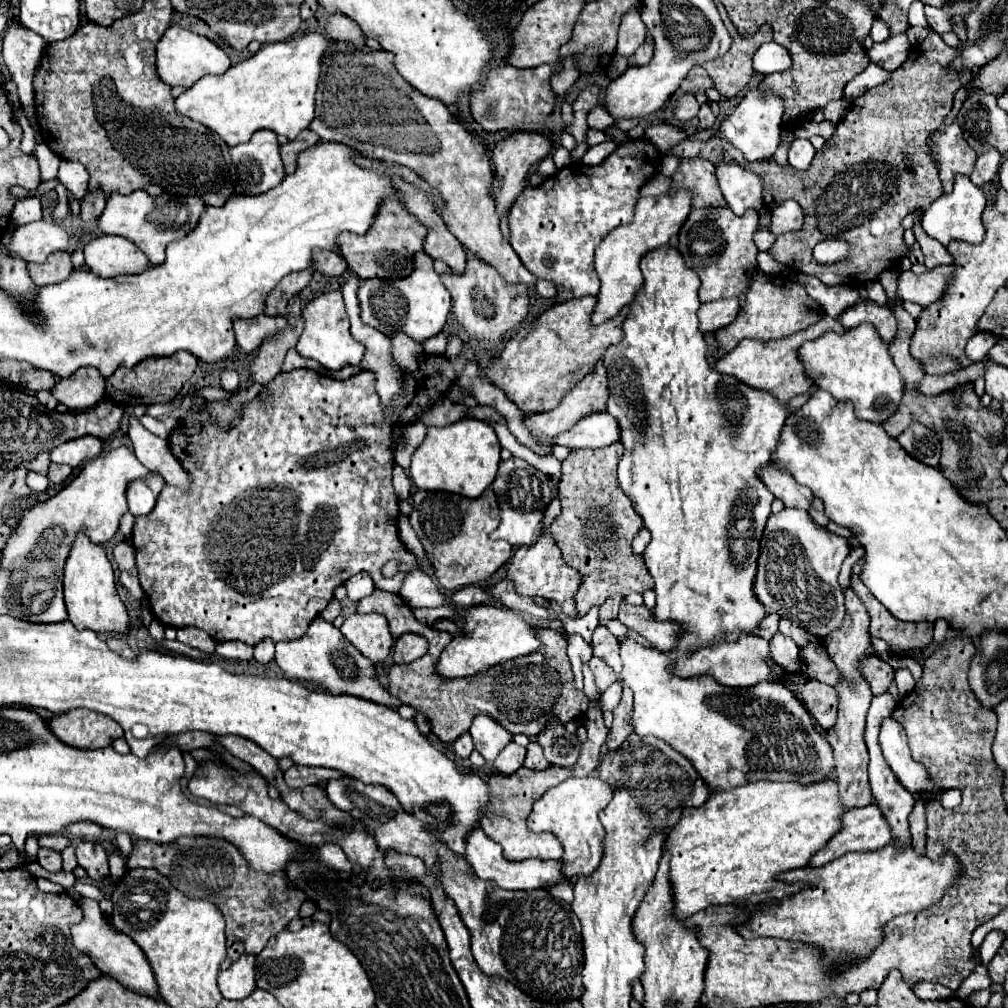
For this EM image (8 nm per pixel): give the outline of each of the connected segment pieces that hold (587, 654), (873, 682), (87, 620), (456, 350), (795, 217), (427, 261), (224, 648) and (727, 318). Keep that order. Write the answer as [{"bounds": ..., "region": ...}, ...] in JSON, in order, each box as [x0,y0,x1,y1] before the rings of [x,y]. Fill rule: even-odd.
[{"bounds":[567,634,593,691],"region":[[[567,634],[567,641],[567,654],[574,674],[574,685],[582,691],[584,687],[582,667],[592,658],[593,646],[577,634]]]},{"bounds":[862,656,894,696],"region":[[[874,656],[874,660],[866,660],[866,664],[862,664],[862,672],[866,672],[872,694],[876,696],[888,692],[890,684],[894,682],[894,668],[884,660],[880,660],[878,656]]]},{"bounds":[64,534,128,632],"region":[[[76,534],[72,550],[64,568],[64,602],[68,620],[78,628],[90,628],[94,632],[120,632],[128,630],[128,612],[116,594],[114,570],[100,544],[92,544],[86,534]]]},{"bounds":[444,336,464,360],"region":[[[452,336],[448,340],[448,346],[446,346],[446,352],[444,354],[446,354],[448,360],[456,360],[462,354],[462,348],[464,348],[464,342],[458,336]]]},{"bounds":[770,200,804,236],"region":[[[786,200],[780,206],[772,210],[772,222],[770,222],[770,232],[774,236],[780,236],[790,230],[800,230],[804,224],[804,214],[798,202]]]},{"bounds":[358,252,452,342],"region":[[[418,252],[414,260],[414,272],[402,280],[362,280],[358,288],[358,300],[362,306],[364,324],[384,332],[390,338],[396,336],[396,332],[404,332],[416,342],[422,342],[442,332],[452,308],[452,300],[440,276],[434,272],[434,260],[426,252]]]},{"bounds":[216,642,253,660],"region":[[[218,642],[216,654],[230,660],[252,660],[253,647],[242,642]]]},{"bounds":[698,296,740,332],"region":[[[738,296],[710,302],[710,304],[702,304],[698,310],[700,330],[702,332],[716,332],[716,330],[728,326],[738,316],[738,310],[740,310],[740,298]]]}]

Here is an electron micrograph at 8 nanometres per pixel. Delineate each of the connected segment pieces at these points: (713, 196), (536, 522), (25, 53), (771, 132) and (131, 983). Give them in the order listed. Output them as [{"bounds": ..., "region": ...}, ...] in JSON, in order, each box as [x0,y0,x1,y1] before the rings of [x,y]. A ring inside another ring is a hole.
[{"bounds":[672,158,726,206],"region":[[[680,158],[678,170],[672,176],[672,188],[690,188],[692,206],[726,206],[726,200],[720,192],[714,164],[704,158]]]},{"bounds":[490,458,554,548],"region":[[[510,458],[506,462],[500,462],[500,470],[498,470],[498,476],[492,484],[492,490],[498,496],[498,504],[502,510],[502,522],[490,534],[490,538],[492,540],[498,540],[498,538],[506,540],[514,548],[534,544],[534,540],[540,532],[540,522],[544,518],[544,512],[546,512],[548,504],[554,500],[548,476],[542,474],[540,470],[536,470],[534,466],[530,466],[526,460]]]},{"bounds":[2,22,44,112],"region":[[[20,22],[8,26],[2,37],[2,58],[18,86],[22,108],[30,112],[34,110],[34,72],[40,66],[44,44],[42,36]]]},{"bounds":[718,88,784,162],"region":[[[758,88],[748,90],[748,94],[742,98],[742,102],[736,106],[736,110],[722,120],[718,134],[726,142],[730,142],[734,148],[738,148],[746,162],[758,162],[768,160],[774,156],[778,144],[780,144],[780,132],[782,132],[782,112],[784,104],[780,96],[774,96],[772,92],[762,92]]]},{"bounds":[72,898,162,1000],"region":[[[82,898],[80,900],[80,906],[84,910],[84,920],[74,924],[72,928],[72,940],[74,940],[74,946],[84,952],[86,956],[90,956],[94,960],[94,964],[110,978],[114,978],[116,982],[120,982],[124,988],[132,990],[132,992],[138,992],[142,996],[152,996],[156,1000],[162,1000],[160,996],[160,990],[158,990],[158,984],[156,984],[156,978],[154,978],[154,972],[150,968],[150,962],[148,958],[144,956],[144,952],[140,950],[138,944],[134,944],[134,940],[130,940],[130,936],[122,934],[122,932],[116,932],[110,928],[106,916],[100,912],[98,908],[98,902],[96,900],[90,900],[90,898]]]}]

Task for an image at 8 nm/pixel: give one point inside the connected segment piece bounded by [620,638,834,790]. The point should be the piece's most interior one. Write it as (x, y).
(732, 736)

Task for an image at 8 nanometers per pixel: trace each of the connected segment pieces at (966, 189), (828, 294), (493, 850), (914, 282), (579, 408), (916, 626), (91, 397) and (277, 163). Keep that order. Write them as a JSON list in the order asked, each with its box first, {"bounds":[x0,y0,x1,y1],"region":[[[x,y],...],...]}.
[{"bounds":[922,174,986,246],"region":[[[958,174],[954,178],[954,190],[952,194],[940,196],[930,204],[928,210],[924,210],[922,216],[922,228],[928,236],[936,238],[942,246],[948,246],[950,240],[964,240],[970,244],[978,244],[984,238],[984,224],[982,224],[982,212],[986,208],[986,196],[982,188],[972,184],[972,180],[964,174]]]},{"bounds":[796,274,858,318],"region":[[[798,274],[796,276],[798,282],[802,282],[802,286],[806,288],[808,296],[818,300],[818,304],[822,304],[822,308],[826,308],[826,314],[832,318],[840,318],[840,314],[854,306],[858,302],[858,290],[850,288],[850,286],[826,286],[824,282],[820,282],[814,276],[808,274]]]},{"bounds":[466,828,566,890],"region":[[[480,828],[470,834],[466,860],[470,862],[470,866],[474,868],[478,878],[492,880],[500,888],[504,888],[504,890],[536,890],[536,888],[548,890],[556,882],[566,880],[566,876],[562,872],[562,868],[564,868],[562,860],[522,860],[522,862],[510,862],[510,860],[506,860],[502,856],[502,848],[494,840],[490,840],[484,834],[484,830],[480,830]]]},{"bounds":[898,266,956,306],"region":[[[942,266],[942,268],[934,268],[928,270],[920,276],[912,274],[912,272],[902,272],[898,278],[898,298],[900,300],[910,300],[916,302],[920,306],[930,306],[938,300],[942,300],[942,296],[946,294],[946,288],[954,276],[956,266]]]},{"bounds":[526,362,608,448],"region":[[[598,362],[572,390],[568,390],[562,400],[558,402],[558,408],[552,408],[548,412],[542,414],[530,414],[530,418],[526,418],[526,426],[530,428],[530,432],[534,432],[534,436],[538,436],[548,448],[552,448],[550,444],[550,436],[556,436],[558,432],[564,432],[566,428],[572,428],[572,424],[576,420],[580,420],[582,416],[590,414],[590,412],[602,412],[606,408],[606,400],[608,400],[608,378],[606,378],[606,368],[602,366],[602,362]]]},{"bounds":[850,558,933,654],"region":[[[864,558],[858,560],[852,568],[850,586],[860,596],[860,600],[866,604],[866,610],[870,614],[870,634],[882,638],[888,646],[900,648],[904,654],[910,650],[924,648],[932,642],[933,626],[927,622],[902,622],[898,620],[872,596],[872,592],[862,584],[860,572],[864,568]]]},{"bounds":[52,368,104,410],"region":[[[78,368],[72,376],[60,378],[52,394],[70,410],[88,410],[104,398],[104,378],[96,368]]]},{"bounds":[230,130,286,194],"region":[[[270,130],[254,132],[248,142],[234,146],[230,154],[244,194],[268,192],[286,178],[276,134]]]}]

